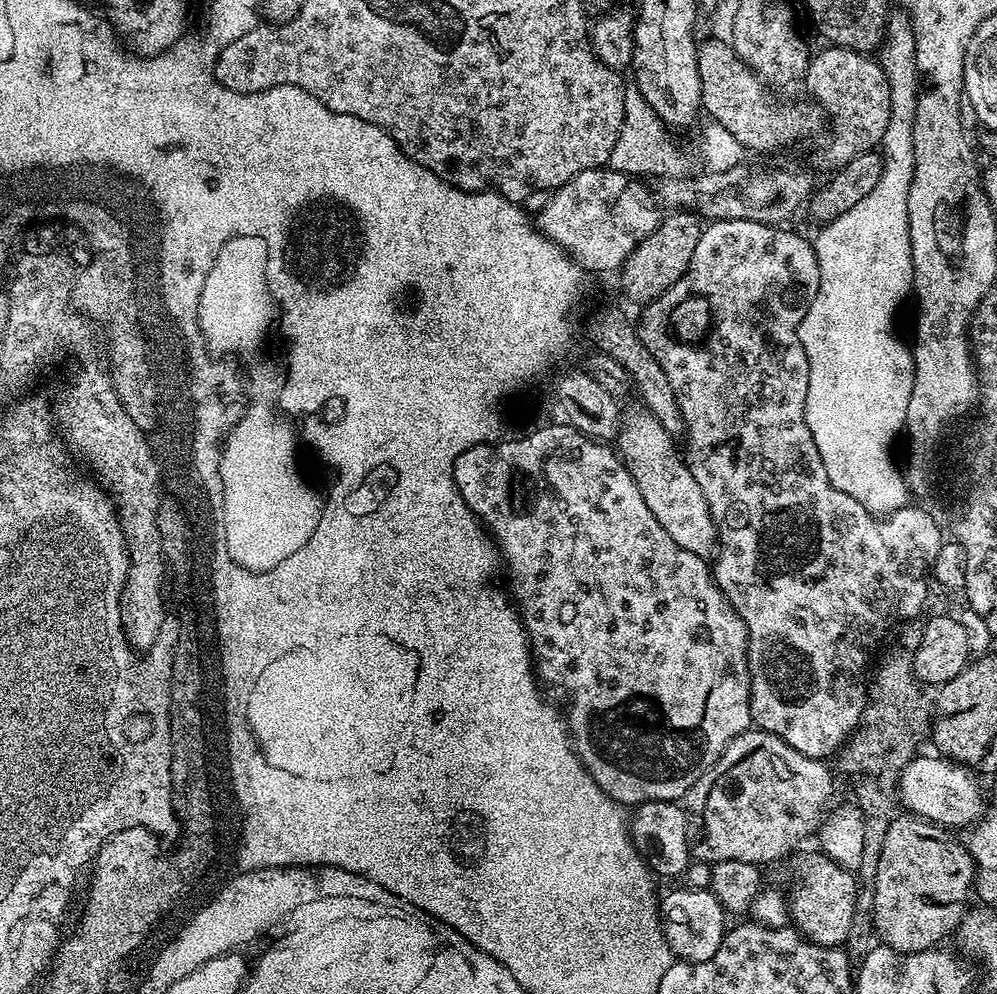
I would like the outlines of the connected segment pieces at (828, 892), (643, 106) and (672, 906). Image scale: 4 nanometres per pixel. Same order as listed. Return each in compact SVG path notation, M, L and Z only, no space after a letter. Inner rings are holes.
M816 854L793 882L792 893L789 891L786 896L788 915L796 931L811 944L821 944L823 948L843 945L856 913L857 887L857 877L849 869L836 864L829 856Z
M635 86L624 89L624 126L616 139L610 166L618 173L626 173L633 178L644 176L664 176L678 178L688 170L688 158L674 144L671 131L656 116L645 102L643 94Z
M676 886L673 892L668 892L665 896L663 893L658 907L664 926L664 937L677 961L697 964L706 962L714 958L714 954L718 954L718 946L722 946L726 935L726 929L724 929L726 913L711 890Z

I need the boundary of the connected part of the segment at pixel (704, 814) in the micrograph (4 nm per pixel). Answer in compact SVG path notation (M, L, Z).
M749 730L735 736L728 743L723 754L716 759L714 766L710 766L705 770L702 778L698 778L698 782L694 782L694 786L687 796L683 797L682 807L688 817L686 838L688 839L688 850L691 859L708 865L717 864L718 862L750 862L757 866L765 866L764 864L772 864L775 860L782 859L791 848L798 847L811 832L813 835L820 825L824 823L825 815L833 803L833 801L831 802L832 795L836 792L836 784L832 781L832 772L826 765L827 763L824 760L815 760L802 755L798 750L791 748L782 738L778 738L769 732Z

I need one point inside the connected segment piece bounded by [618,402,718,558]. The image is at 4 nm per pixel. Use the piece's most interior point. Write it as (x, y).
(649, 453)

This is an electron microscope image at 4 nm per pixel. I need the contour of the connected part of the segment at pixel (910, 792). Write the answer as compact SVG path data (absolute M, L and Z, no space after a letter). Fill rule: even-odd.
M917 754L912 761L900 771L898 781L898 800L905 804L913 817L931 822L936 826L949 824L952 828L971 825L980 816L980 784L973 773L962 764L941 758L939 755L924 756Z

